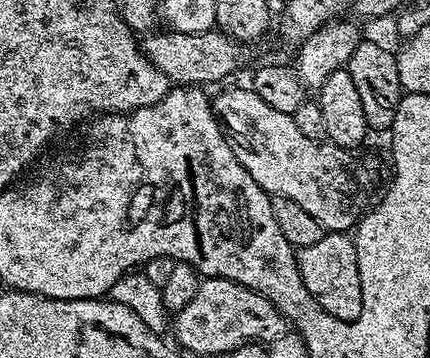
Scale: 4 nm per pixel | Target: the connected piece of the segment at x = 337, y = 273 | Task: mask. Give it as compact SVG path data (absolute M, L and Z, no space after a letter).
M324 233L323 238L317 240L315 244L298 247L295 259L299 265L299 271L303 277L305 288L310 292L312 297L319 301L319 305L330 312L339 323L346 324L352 322L357 316L361 316L361 308L363 307L363 301L361 300L361 272L357 264L355 243L350 233Z

